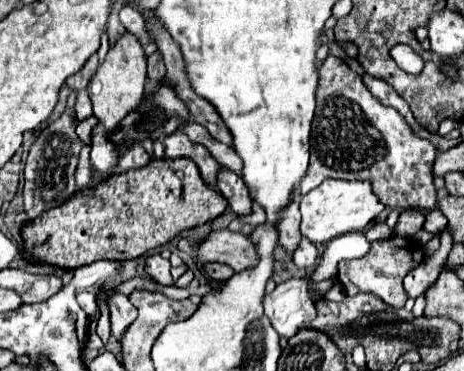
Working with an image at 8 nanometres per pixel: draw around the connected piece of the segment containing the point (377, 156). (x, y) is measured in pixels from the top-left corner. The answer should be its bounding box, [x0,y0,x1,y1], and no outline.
[299,55,437,211]

